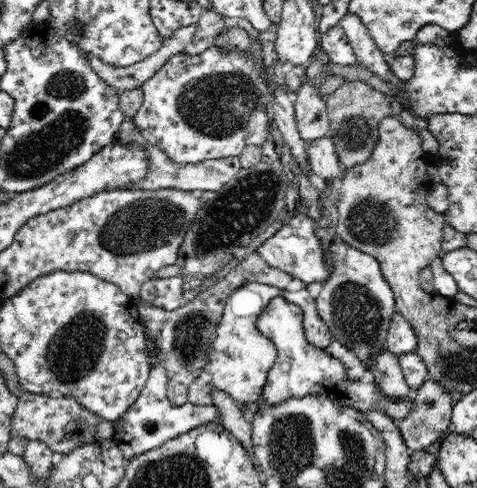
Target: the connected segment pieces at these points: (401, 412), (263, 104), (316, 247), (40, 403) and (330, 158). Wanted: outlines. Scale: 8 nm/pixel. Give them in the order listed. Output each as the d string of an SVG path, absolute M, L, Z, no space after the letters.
M275 297L266 306L257 321L257 330L272 340L277 348L277 360L264 383L261 397L254 402L241 405L244 417L250 417L260 410L264 410L268 404L280 404L288 398L304 398L308 394L322 394L328 398L334 398L342 402L344 406L351 406L358 412L379 410L401 422L412 410L412 400L408 397L390 399L382 393L382 389L376 381L372 383L349 380L346 368L339 358L332 358L327 350L312 345L307 335L307 319L304 318L304 310L286 301L284 297Z
M213 45L198 55L175 54L142 84L141 89L144 103L131 118L132 125L140 130L148 130L156 138L155 145L174 162L199 163L230 156L239 157L247 147L261 147L268 138L268 109L272 104L269 85L260 75L258 59L244 51L226 51Z
M303 212L292 217L285 225L278 229L278 232L266 240L264 246L260 246L260 258L264 259L264 262L274 268L283 270L285 273L292 275L292 278L300 278L306 286L311 282L321 282L328 280L331 273L331 266L329 270L326 267L327 251L324 251L324 246L320 245L320 234L315 234L315 220Z
M24 390L17 397L16 410L11 418L12 437L40 440L52 452L60 452L60 454L70 454L74 448L85 443L103 441L96 427L100 424L101 416L82 407L74 397L34 394Z
M326 136L317 138L307 143L307 154L309 165L315 176L320 178L320 184L332 184L332 181L338 176L339 158L335 153L333 140Z

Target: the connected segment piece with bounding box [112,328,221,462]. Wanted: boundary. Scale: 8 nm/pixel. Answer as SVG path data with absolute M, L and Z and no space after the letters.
M146 328L144 330L148 339L146 350L148 350L149 365L151 368L149 378L144 388L140 391L138 398L135 398L135 401L123 415L124 426L120 428L120 431L116 431L112 439L122 449L122 455L124 455L126 462L129 462L131 458L137 457L139 454L163 446L164 442L180 437L180 434L194 430L196 426L202 426L202 424L208 424L208 422L221 422L220 411L216 409L214 404L200 406L187 402L182 406L174 406L167 400L166 371L164 371L156 356L157 350L155 350L156 344L154 344L154 340L148 337Z

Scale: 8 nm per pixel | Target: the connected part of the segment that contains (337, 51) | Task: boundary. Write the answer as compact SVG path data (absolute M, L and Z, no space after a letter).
M338 24L320 34L322 50L333 64L352 66L357 64L357 58L343 28Z

